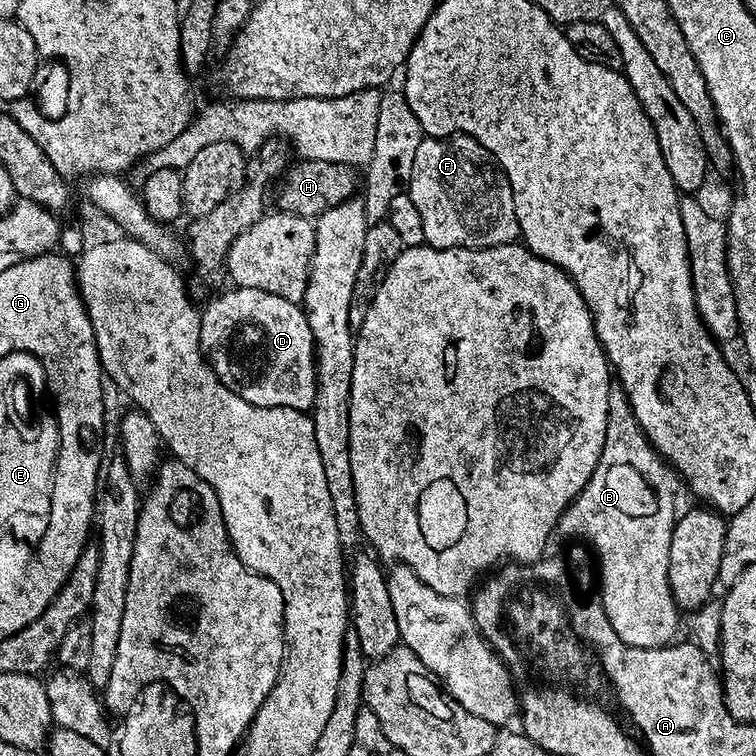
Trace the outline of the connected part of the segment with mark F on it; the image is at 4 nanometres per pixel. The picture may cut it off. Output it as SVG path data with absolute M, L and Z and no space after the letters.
M457 134L447 138L424 138L415 151L407 194L422 217L424 244L429 248L493 248L520 240L510 182L492 155L471 136Z

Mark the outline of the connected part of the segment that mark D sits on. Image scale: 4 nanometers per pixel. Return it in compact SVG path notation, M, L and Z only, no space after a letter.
M229 287L213 295L200 313L200 349L208 365L225 386L238 394L238 398L246 398L246 402L254 406L297 410L296 368L308 368L314 346L315 340L303 307L260 289Z

